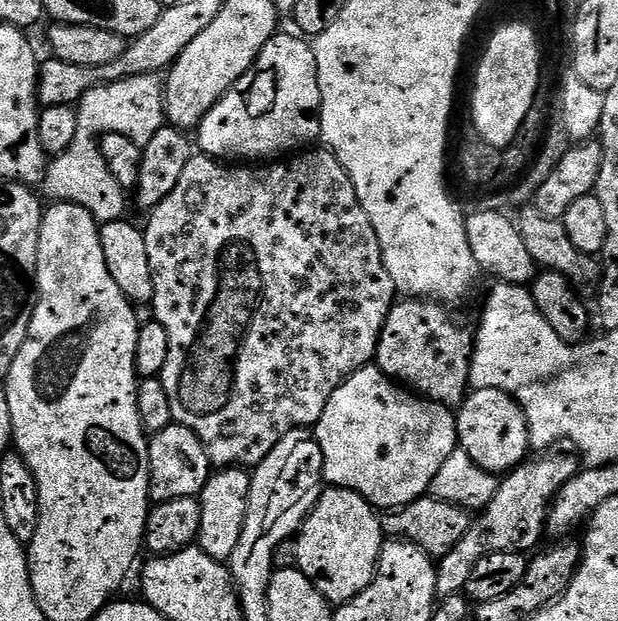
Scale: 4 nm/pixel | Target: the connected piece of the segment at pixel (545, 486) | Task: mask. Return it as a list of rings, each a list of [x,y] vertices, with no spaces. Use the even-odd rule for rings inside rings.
[[[555,452],[544,453],[536,462],[524,461],[496,485],[489,504],[482,507],[480,514],[483,515],[476,517],[454,546],[438,559],[435,567],[436,595],[460,593],[467,585],[469,572],[473,572],[473,564],[477,564],[481,556],[506,550],[531,552],[540,545],[539,537],[544,537],[547,512],[554,503],[555,494],[581,469],[581,463],[578,462],[580,459],[574,453],[551,453]]]

